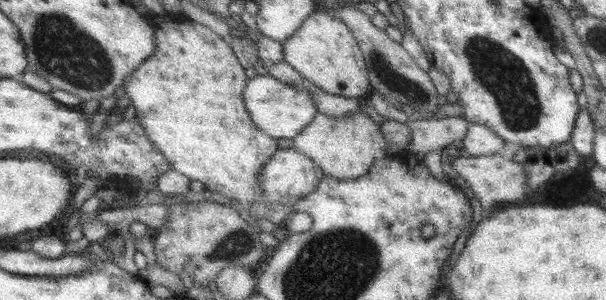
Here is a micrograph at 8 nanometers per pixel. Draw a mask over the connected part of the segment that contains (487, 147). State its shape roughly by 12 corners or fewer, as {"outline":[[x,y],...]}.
{"outline":[[470,122],[462,140],[469,155],[498,154],[506,144],[484,124]]}

